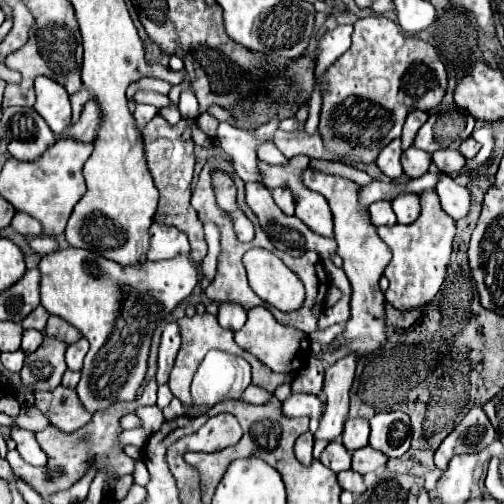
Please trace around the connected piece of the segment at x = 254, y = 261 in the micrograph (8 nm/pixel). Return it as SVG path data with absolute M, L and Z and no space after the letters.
M250 249L242 263L254 293L280 311L296 311L304 303L304 285L274 253L268 249Z

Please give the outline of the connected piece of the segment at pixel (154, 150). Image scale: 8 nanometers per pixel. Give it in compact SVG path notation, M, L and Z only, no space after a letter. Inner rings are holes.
M156 115L152 119L152 123L148 123L142 129L142 135L144 135L146 157L148 157L148 169L152 173L154 185L160 191L160 203L158 203L154 221L174 225L176 229L184 231L192 245L190 261L200 265L202 257L206 255L206 239L204 239L202 223L200 223L194 207L190 205L190 181L192 181L192 171L194 171L194 143L190 139L188 121L192 121L192 119L182 119L176 125L168 125L160 115ZM158 121L162 121L162 123L158 123ZM148 129L152 129L152 131L148 131Z

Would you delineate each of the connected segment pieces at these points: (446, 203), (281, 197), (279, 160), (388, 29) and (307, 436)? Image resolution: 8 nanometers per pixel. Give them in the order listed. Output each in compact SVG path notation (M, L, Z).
M442 175L438 179L438 185L434 187L442 201L442 209L452 219L462 219L470 211L470 193L466 187L460 187L450 175Z
M272 189L272 197L276 201L276 205L286 213L286 215L294 215L294 197L290 195L290 189Z
M264 141L256 147L256 153L258 153L258 159L260 161L266 161L268 165L282 165L286 163L288 159L278 151L278 147L272 143L272 141Z
M372 15L366 19L358 19L354 23L352 47L326 69L326 73L320 79L320 87L322 87L322 111L318 133L326 149L354 163L374 163L378 153L392 139L400 137L404 119L410 111L414 109L432 111L442 101L448 87L448 75L444 63L440 61L436 49L430 43L414 35L402 33L402 29L394 21L382 15Z
M302 433L296 441L296 459L302 463L302 465L312 465L314 457L312 457L312 433Z

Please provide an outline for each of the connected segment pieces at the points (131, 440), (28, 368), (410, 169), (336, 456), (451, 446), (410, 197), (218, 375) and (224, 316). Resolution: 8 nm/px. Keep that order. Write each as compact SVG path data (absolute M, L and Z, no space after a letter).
M132 429L132 431L122 431L120 435L120 443L124 445L134 445L139 448L144 448L148 441L148 433L144 429Z
M44 337L44 343L30 355L26 355L24 367L20 371L22 383L32 391L50 391L56 389L62 381L66 367L64 353L66 343L60 339Z
M410 147L402 153L402 167L408 179L418 179L430 169L432 157L426 151L418 151L416 147Z
M330 441L328 447L320 455L320 463L326 465L328 469L332 469L334 473L340 473L340 471L350 469L352 453L340 441Z
M472 407L456 429L442 441L434 461L438 469L446 469L456 453L478 453L496 439L496 431L482 407Z
M402 193L394 197L392 209L398 217L398 223L414 223L420 215L420 195L416 193Z
M210 351L202 359L194 375L192 383L194 405L188 409L198 409L202 405L212 407L218 403L220 397L238 399L248 385L250 365L242 357L222 351Z
M222 303L218 311L218 321L224 329L238 331L246 323L246 309L236 303Z

